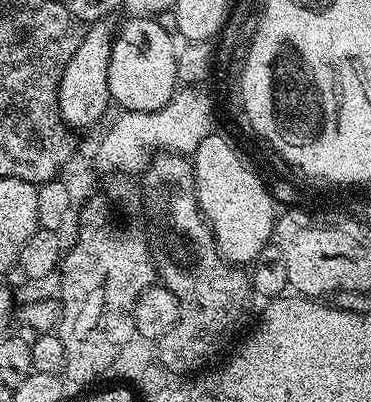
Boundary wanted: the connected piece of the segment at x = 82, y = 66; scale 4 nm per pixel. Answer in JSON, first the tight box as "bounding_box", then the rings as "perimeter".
{"bounding_box":[59,19,115,131],"perimeter":[[[106,19],[95,21],[88,26],[75,55],[71,55],[71,63],[67,63],[63,71],[63,79],[59,83],[59,107],[62,119],[74,131],[91,128],[111,109],[107,71],[111,67],[111,47],[115,36],[113,23],[112,20]]]}

